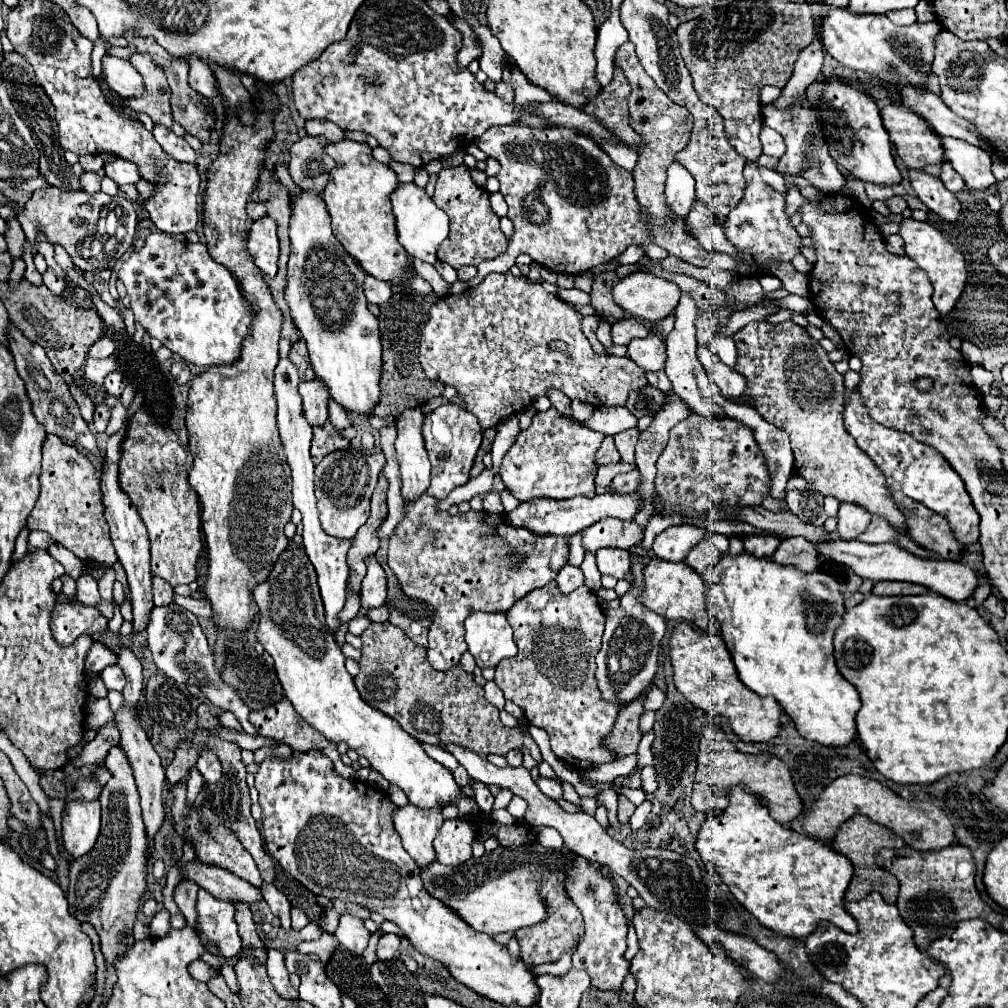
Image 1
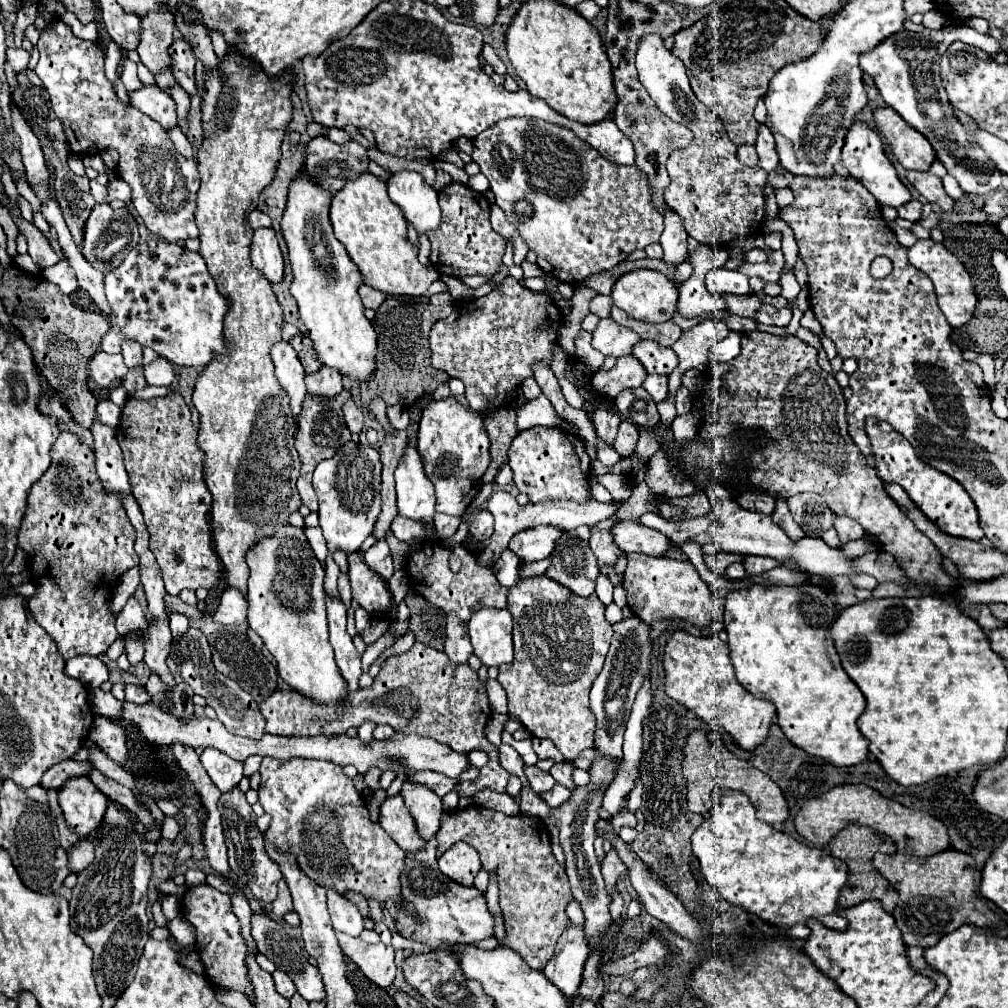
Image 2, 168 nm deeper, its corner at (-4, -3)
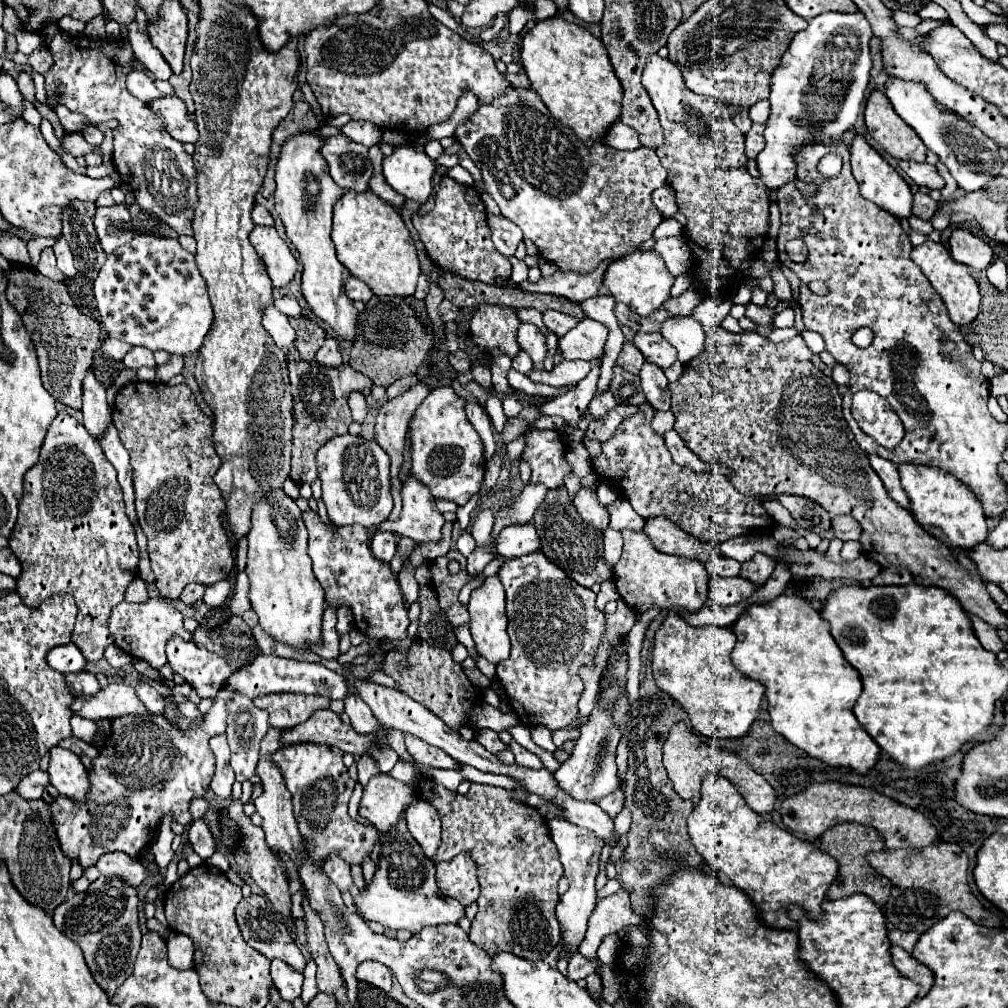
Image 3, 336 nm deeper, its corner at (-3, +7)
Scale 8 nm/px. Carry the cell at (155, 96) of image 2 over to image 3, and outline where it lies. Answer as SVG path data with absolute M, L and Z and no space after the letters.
M165 96L151 104L151 110L163 120L165 130L179 142L195 144L199 140L199 132L195 122L189 118L183 100L177 96Z

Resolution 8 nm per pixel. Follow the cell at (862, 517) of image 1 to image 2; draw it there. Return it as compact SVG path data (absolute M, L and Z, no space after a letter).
M836 516L834 520L834 528L838 530L838 536L840 536L840 542L846 544L850 540L858 540L858 538L864 538L864 528L854 522L854 518L848 518L848 516Z

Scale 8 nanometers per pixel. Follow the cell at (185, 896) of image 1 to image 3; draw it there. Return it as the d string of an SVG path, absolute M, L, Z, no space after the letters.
M121 852L101 856L97 868L103 876L119 878L127 886L135 886L135 888L147 878L147 872L145 872L143 864L139 860L131 860L129 856L123 856Z

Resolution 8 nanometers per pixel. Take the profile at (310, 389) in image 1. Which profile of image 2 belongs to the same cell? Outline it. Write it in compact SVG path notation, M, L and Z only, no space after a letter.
M322 366L316 374L306 374L306 390L318 398L334 398L342 392L342 378L338 370Z

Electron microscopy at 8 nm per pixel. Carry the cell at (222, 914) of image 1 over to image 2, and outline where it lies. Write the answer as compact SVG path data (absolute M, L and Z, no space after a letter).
M200 884L196 888L188 888L182 902L180 902L180 914L196 926L196 950L204 962L204 976L210 980L214 988L226 988L226 990L240 990L248 994L252 1000L252 988L246 978L246 966L244 966L244 938L240 936L240 922L232 914L230 898L228 894L218 892L216 888L208 884Z

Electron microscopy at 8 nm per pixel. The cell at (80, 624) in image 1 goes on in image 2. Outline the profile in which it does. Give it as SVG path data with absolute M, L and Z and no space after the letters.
M62 432L50 450L52 466L32 486L28 494L28 510L18 532L18 546L28 552L30 580L38 586L38 592L28 600L28 610L34 620L52 636L60 654L70 660L80 654L100 656L116 640L114 616L108 610L112 590L120 582L120 576L138 566L138 554L134 552L134 528L126 516L120 498L108 498L100 490L96 478L94 452L72 432Z

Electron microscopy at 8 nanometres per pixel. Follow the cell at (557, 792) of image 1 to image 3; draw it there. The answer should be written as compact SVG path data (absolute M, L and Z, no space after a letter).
M515 740L509 742L509 750L515 754L515 762L517 762L519 766L527 766L527 768L539 768L539 766L543 766L543 762L541 762L535 754L531 754L531 752L525 750L523 746L519 746Z

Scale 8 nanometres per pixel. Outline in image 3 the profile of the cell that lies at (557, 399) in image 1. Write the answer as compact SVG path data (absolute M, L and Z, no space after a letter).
M521 322L517 330L517 342L527 354L531 354L535 368L543 370L543 358L547 354L547 346L545 346L545 336L541 334L541 330L535 324Z

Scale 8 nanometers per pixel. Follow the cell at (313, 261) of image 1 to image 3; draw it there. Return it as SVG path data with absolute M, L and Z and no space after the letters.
M299 132L287 138L281 146L279 160L275 166L275 210L283 220L287 230L287 238L297 248L299 258L303 262L303 296L313 310L313 314L329 324L343 340L355 340L355 324L357 324L357 310L351 300L347 300L343 292L345 284L345 270L343 264L337 260L335 244L331 240L331 216L335 202L345 194L339 188L327 168L325 158L321 156L321 146L325 140L317 132Z

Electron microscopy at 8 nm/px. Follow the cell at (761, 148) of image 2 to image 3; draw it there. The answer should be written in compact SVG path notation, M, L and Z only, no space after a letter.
M753 124L751 130L747 132L747 136L745 136L747 138L747 142L745 142L747 158L755 158L763 150L763 144L765 144L763 130L765 130L765 124Z

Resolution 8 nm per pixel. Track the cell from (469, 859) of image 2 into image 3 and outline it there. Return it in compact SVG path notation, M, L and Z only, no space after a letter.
M457 856L451 862L437 862L437 886L443 896L459 900L463 906L479 898L479 882L471 856Z

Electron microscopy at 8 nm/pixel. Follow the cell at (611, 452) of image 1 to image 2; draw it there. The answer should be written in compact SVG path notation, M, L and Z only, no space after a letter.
M594 410L592 422L594 422L598 438L604 440L608 446L612 446L616 434L618 434L620 416L616 412L610 412L610 410Z

